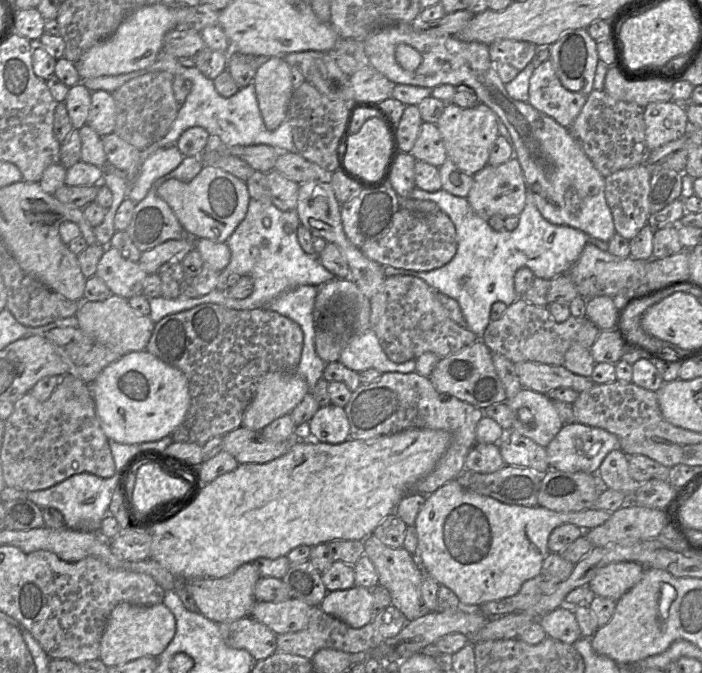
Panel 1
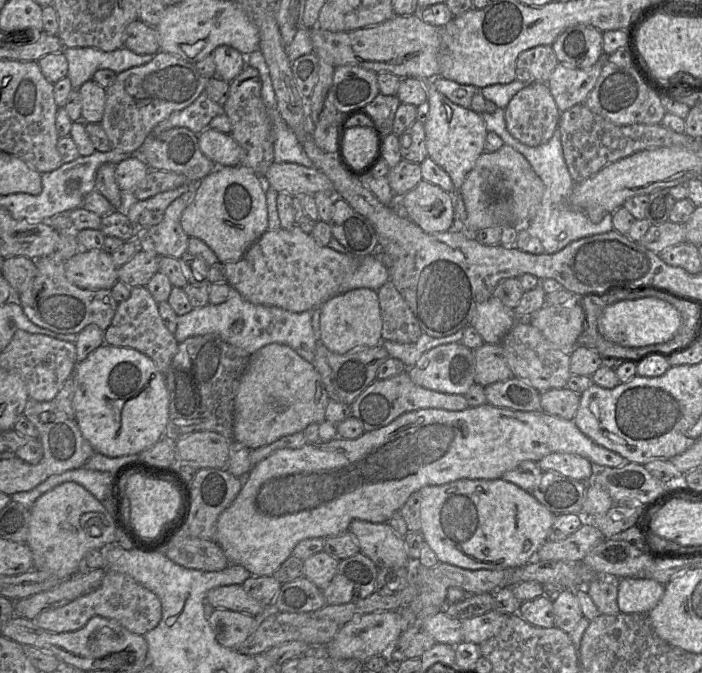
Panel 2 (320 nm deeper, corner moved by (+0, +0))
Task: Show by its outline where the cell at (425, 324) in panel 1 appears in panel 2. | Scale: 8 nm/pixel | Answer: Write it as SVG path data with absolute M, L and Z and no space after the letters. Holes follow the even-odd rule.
M389 280L378 291L382 340L401 344L418 341L423 331L409 305Z

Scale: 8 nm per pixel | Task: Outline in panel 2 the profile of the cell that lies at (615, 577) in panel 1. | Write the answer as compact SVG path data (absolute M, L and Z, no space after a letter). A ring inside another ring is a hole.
M621 578L617 588L621 613L649 613L665 592L664 584L645 578Z

